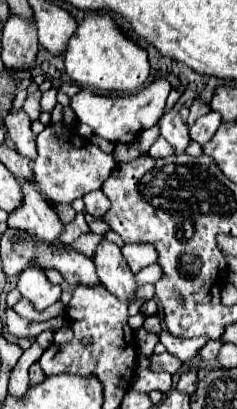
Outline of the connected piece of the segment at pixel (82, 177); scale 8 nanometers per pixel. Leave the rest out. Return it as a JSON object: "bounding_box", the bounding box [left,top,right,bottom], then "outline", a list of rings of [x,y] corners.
{"bounding_box":[33,124,115,204],"outline":[[[49,124],[39,136],[37,136],[37,158],[33,162],[35,182],[41,194],[49,202],[55,204],[71,204],[77,198],[83,198],[85,194],[93,190],[101,190],[103,182],[111,176],[115,168],[115,160],[111,154],[99,150],[95,144],[83,144],[71,140],[71,132],[61,124]]]}

